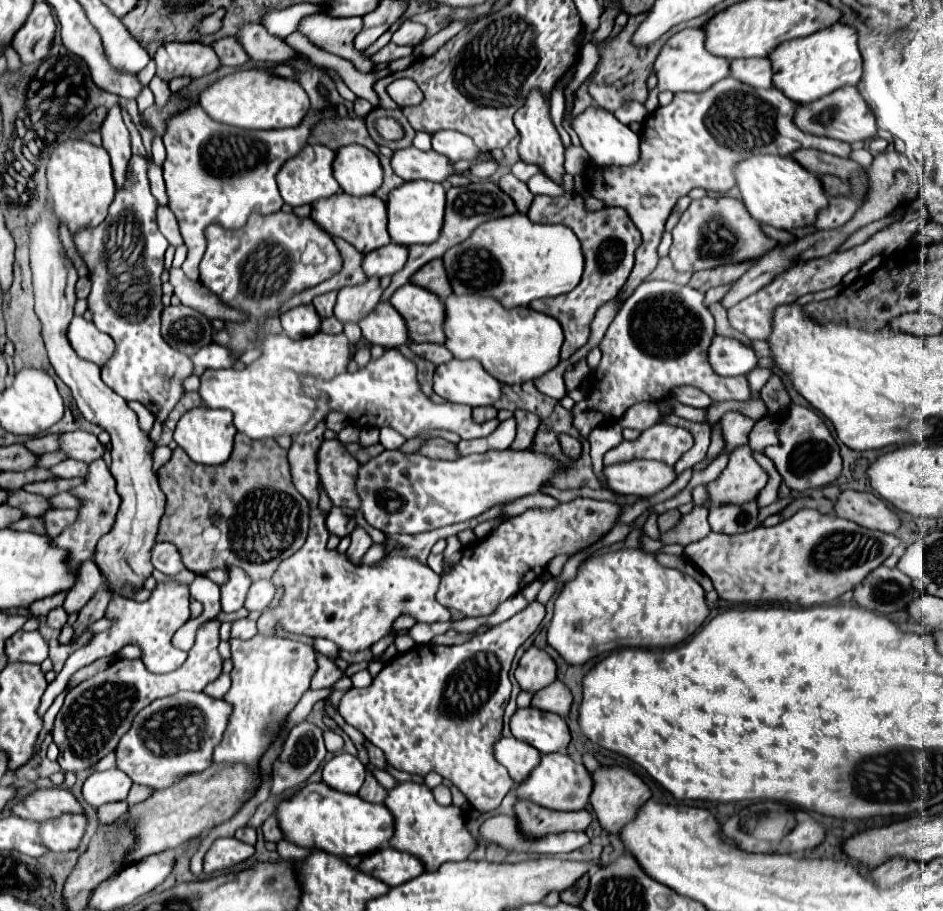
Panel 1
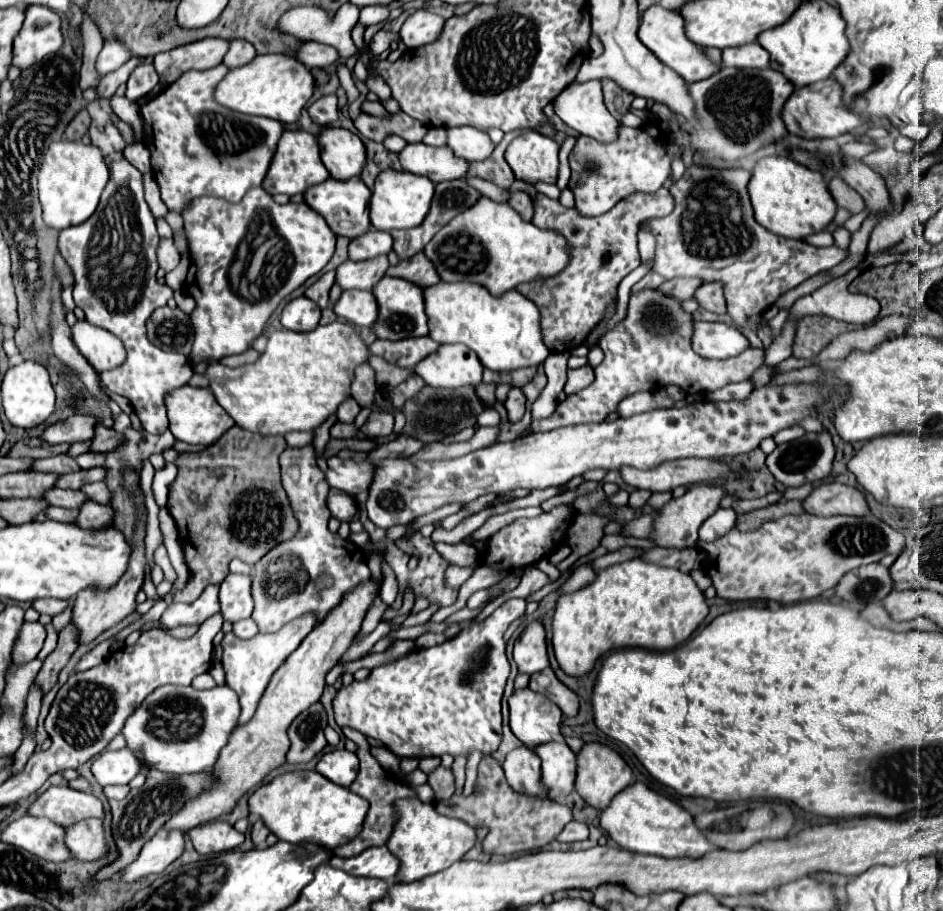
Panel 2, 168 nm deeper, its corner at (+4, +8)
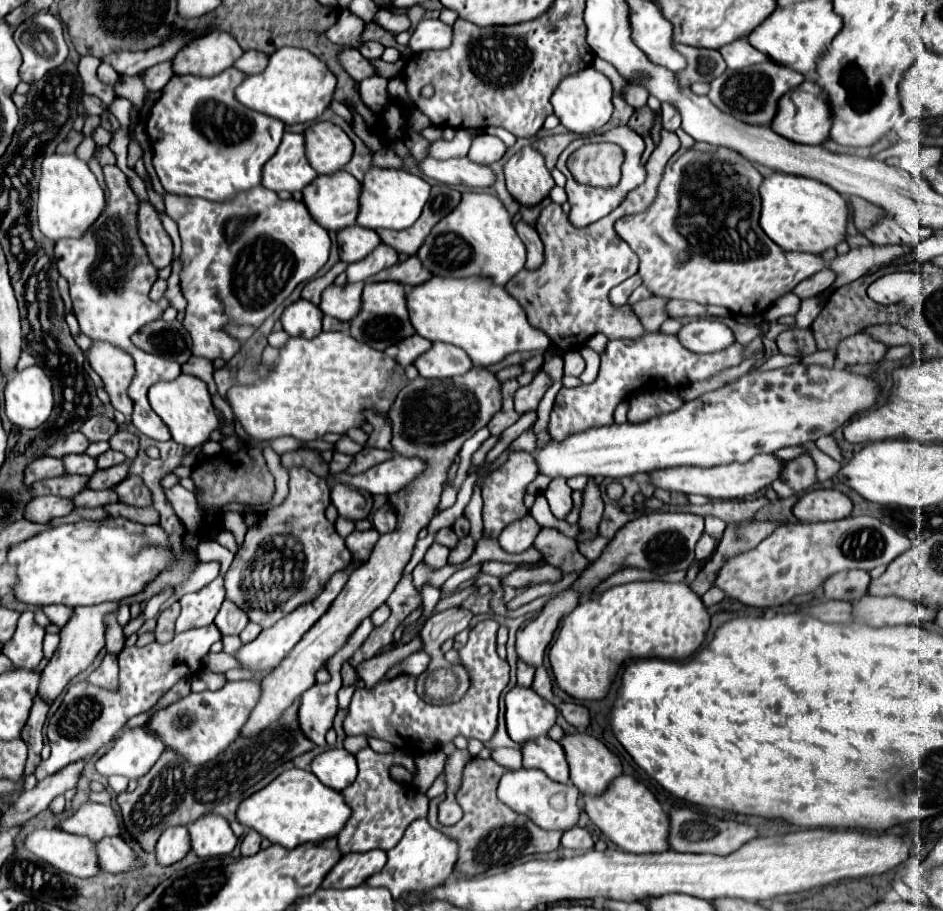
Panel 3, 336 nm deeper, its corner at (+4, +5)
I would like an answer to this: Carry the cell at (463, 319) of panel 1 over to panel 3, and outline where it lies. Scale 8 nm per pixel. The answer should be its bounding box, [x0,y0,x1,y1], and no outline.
[406,275,552,367]

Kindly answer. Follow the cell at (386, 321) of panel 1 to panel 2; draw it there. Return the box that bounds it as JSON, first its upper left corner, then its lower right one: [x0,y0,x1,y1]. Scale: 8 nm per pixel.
[334,292,378,328]

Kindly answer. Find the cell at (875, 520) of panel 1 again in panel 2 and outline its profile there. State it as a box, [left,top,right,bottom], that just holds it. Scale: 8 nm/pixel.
[804,482,872,516]

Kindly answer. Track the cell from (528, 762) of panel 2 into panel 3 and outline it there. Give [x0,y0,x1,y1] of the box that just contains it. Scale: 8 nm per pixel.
[498,769,580,831]

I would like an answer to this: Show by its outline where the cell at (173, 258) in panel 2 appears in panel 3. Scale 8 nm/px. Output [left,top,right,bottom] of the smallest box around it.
[138,201,172,269]

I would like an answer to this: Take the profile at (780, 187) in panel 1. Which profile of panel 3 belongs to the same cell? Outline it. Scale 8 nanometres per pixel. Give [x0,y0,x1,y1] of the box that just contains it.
[760,173,848,253]

